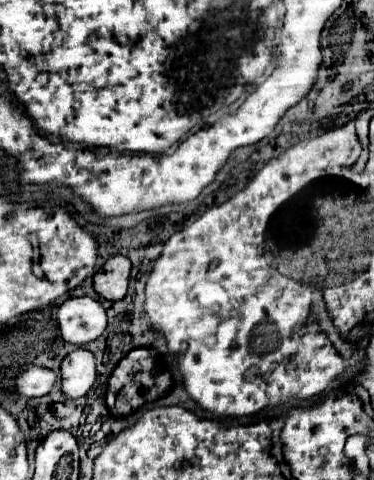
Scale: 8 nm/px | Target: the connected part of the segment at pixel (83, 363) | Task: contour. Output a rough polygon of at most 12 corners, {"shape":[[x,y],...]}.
{"shape":[[85,348],[61,362],[61,388],[69,398],[95,384],[95,356]]}

